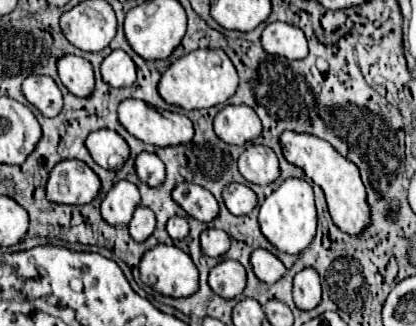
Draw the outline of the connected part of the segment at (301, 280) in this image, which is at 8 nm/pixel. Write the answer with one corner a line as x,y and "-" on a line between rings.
305,268
295,276
293,298
299,310
313,310
321,302
321,282
313,268

